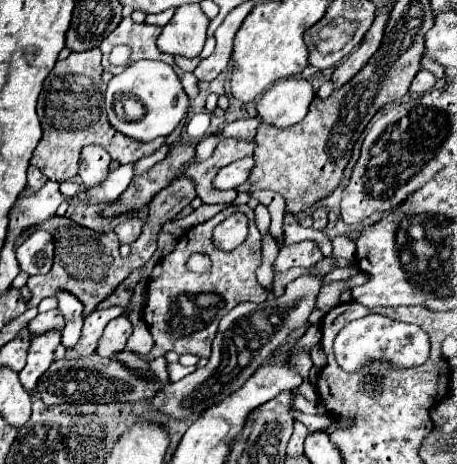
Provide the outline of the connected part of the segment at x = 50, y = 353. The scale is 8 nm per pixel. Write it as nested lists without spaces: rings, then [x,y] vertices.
[[[50,329],[42,335],[36,335],[30,341],[28,347],[28,363],[26,367],[18,373],[20,375],[20,383],[24,385],[26,391],[36,387],[36,381],[40,379],[40,375],[50,367],[52,359],[54,359],[54,351],[60,345],[60,329]]]

